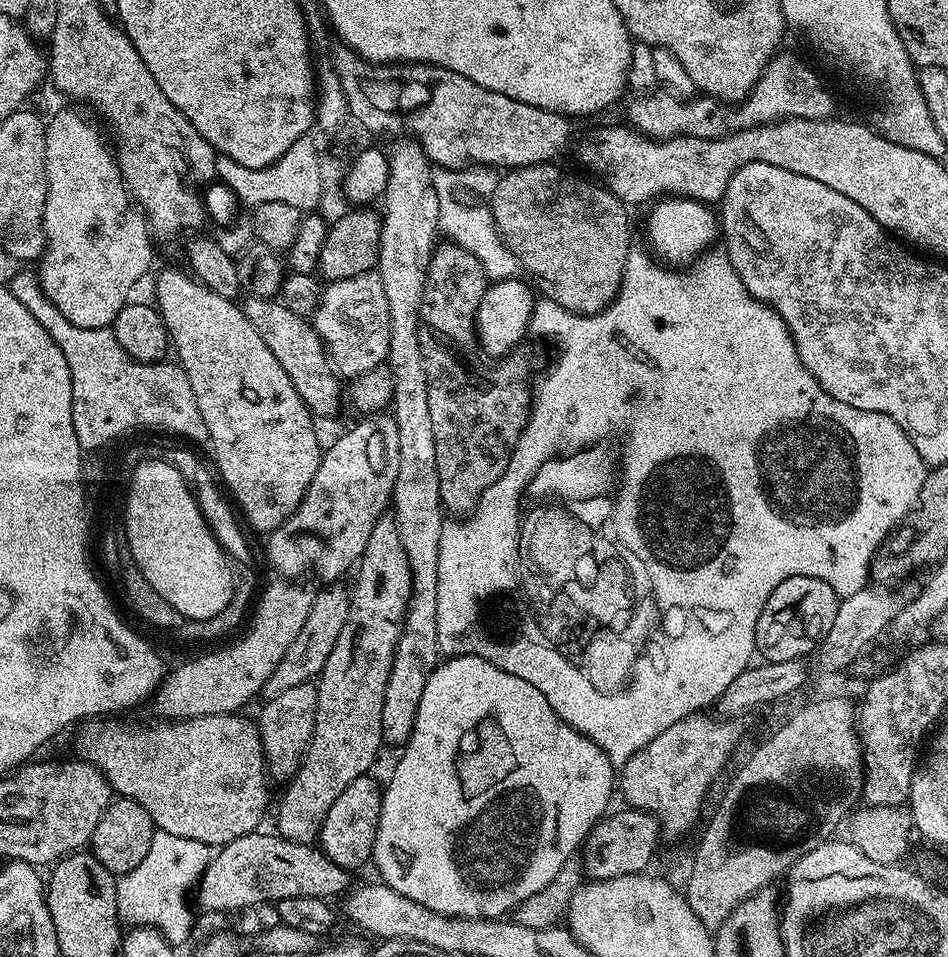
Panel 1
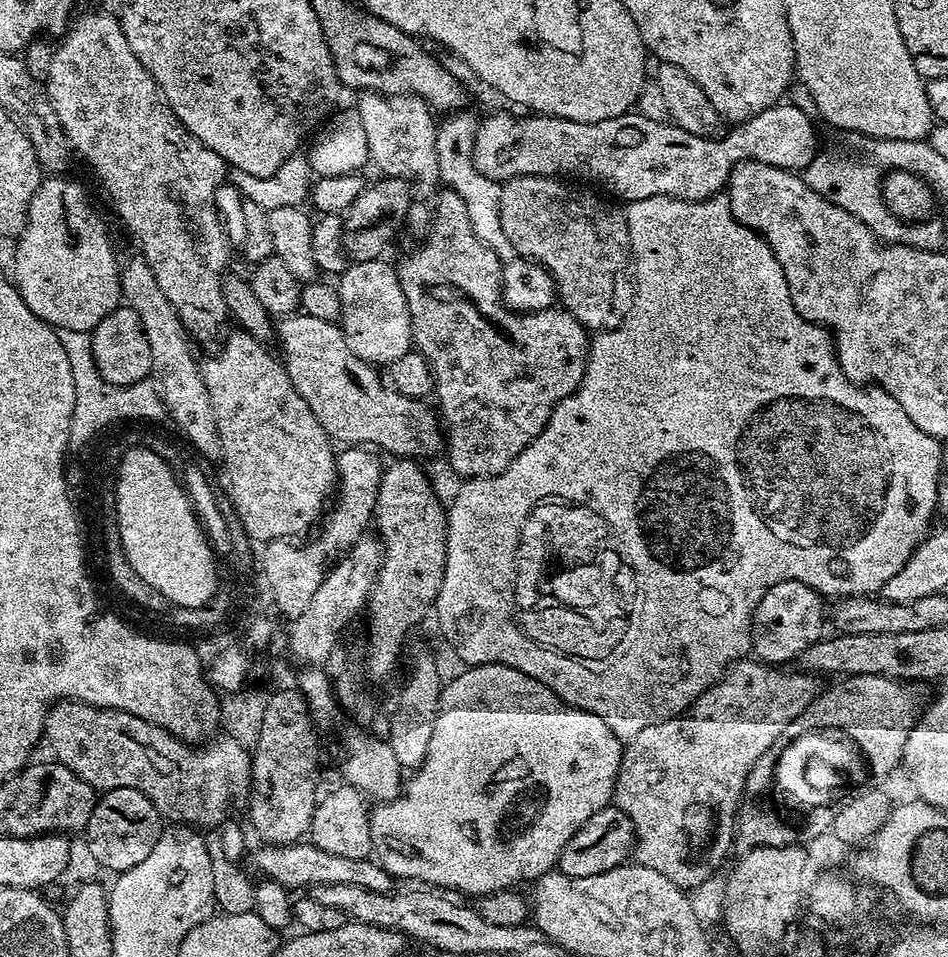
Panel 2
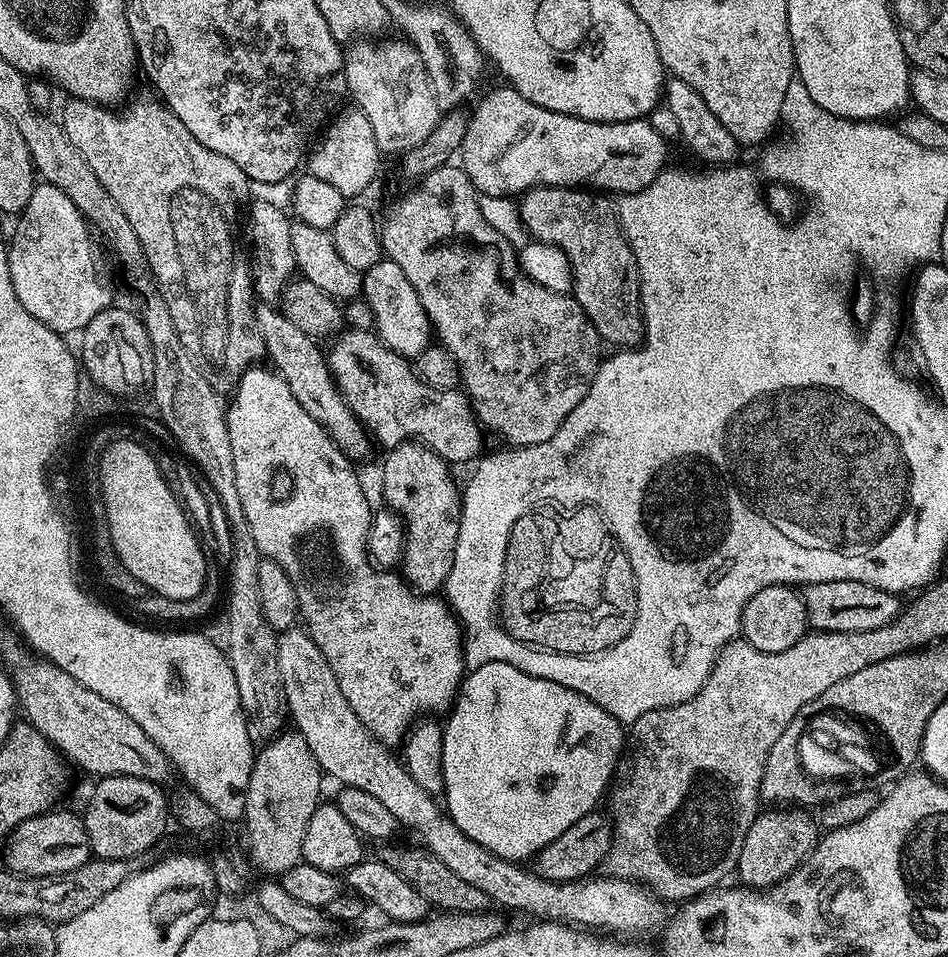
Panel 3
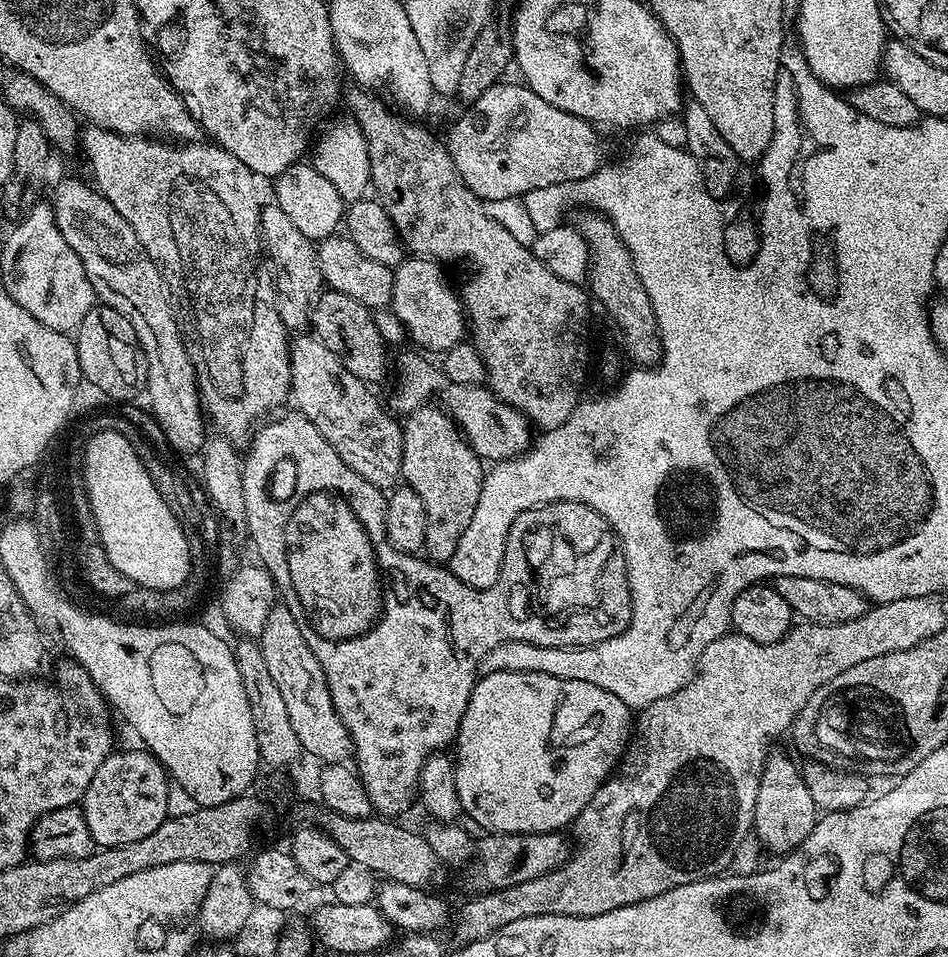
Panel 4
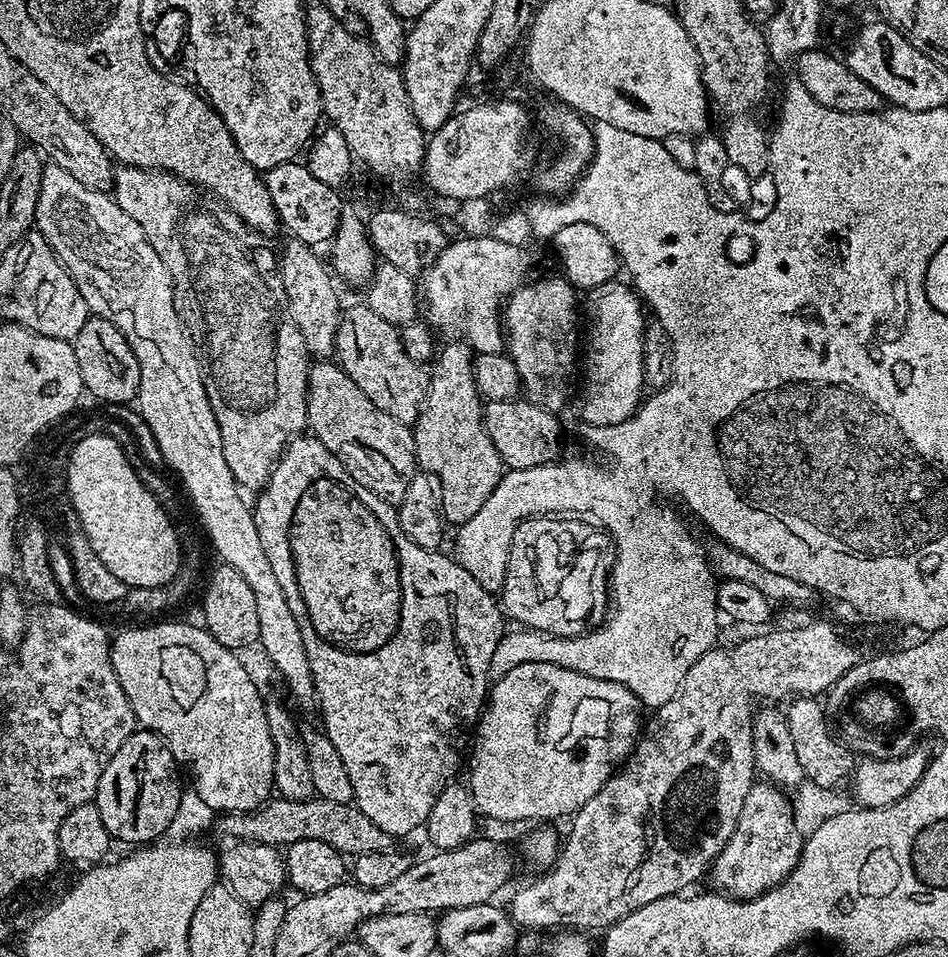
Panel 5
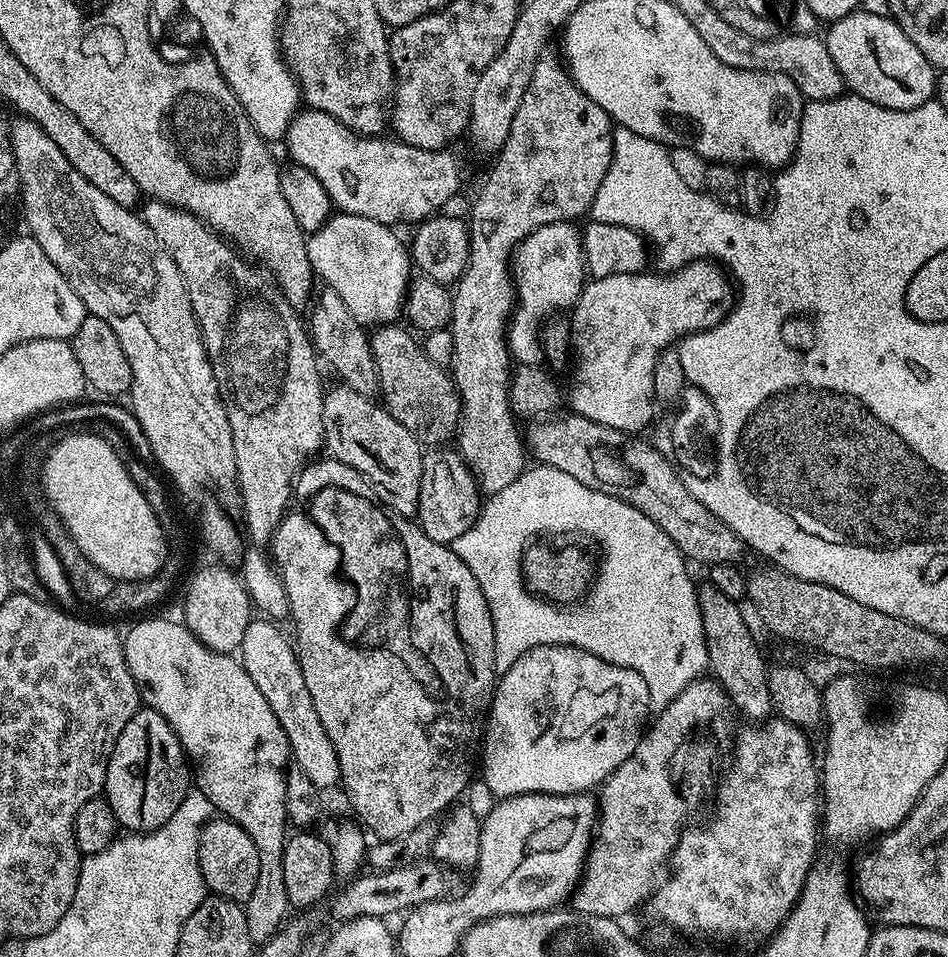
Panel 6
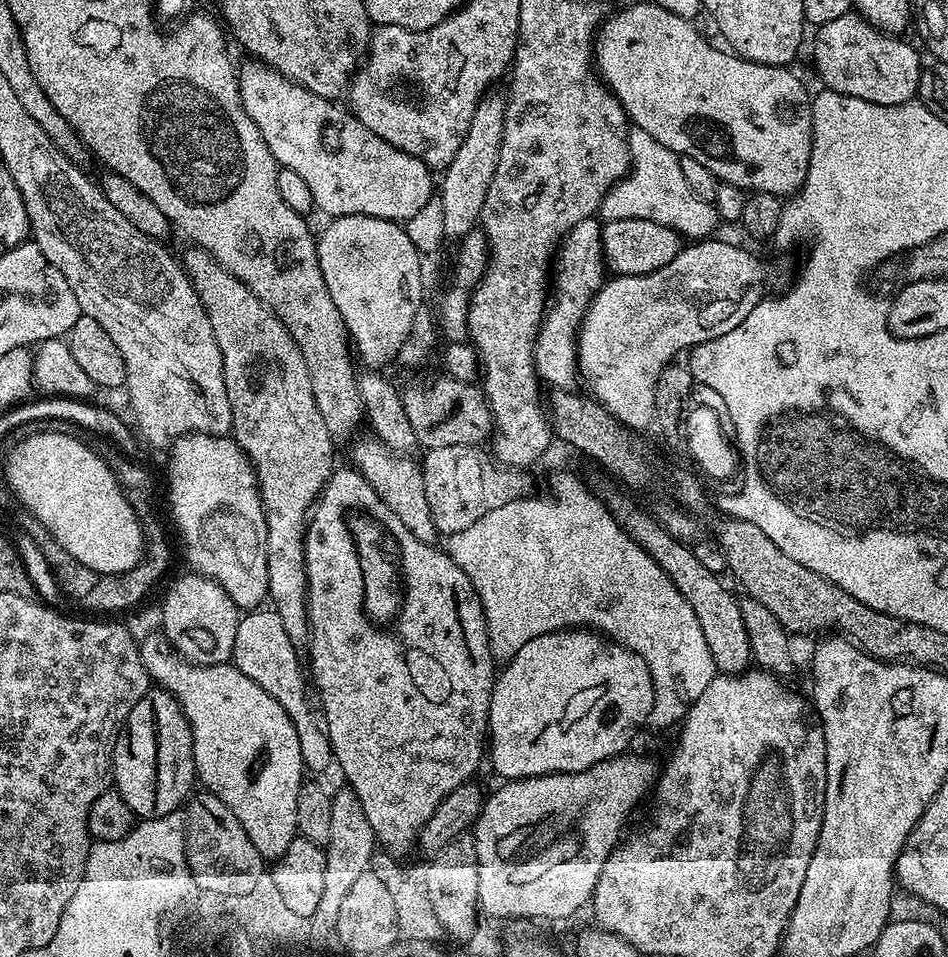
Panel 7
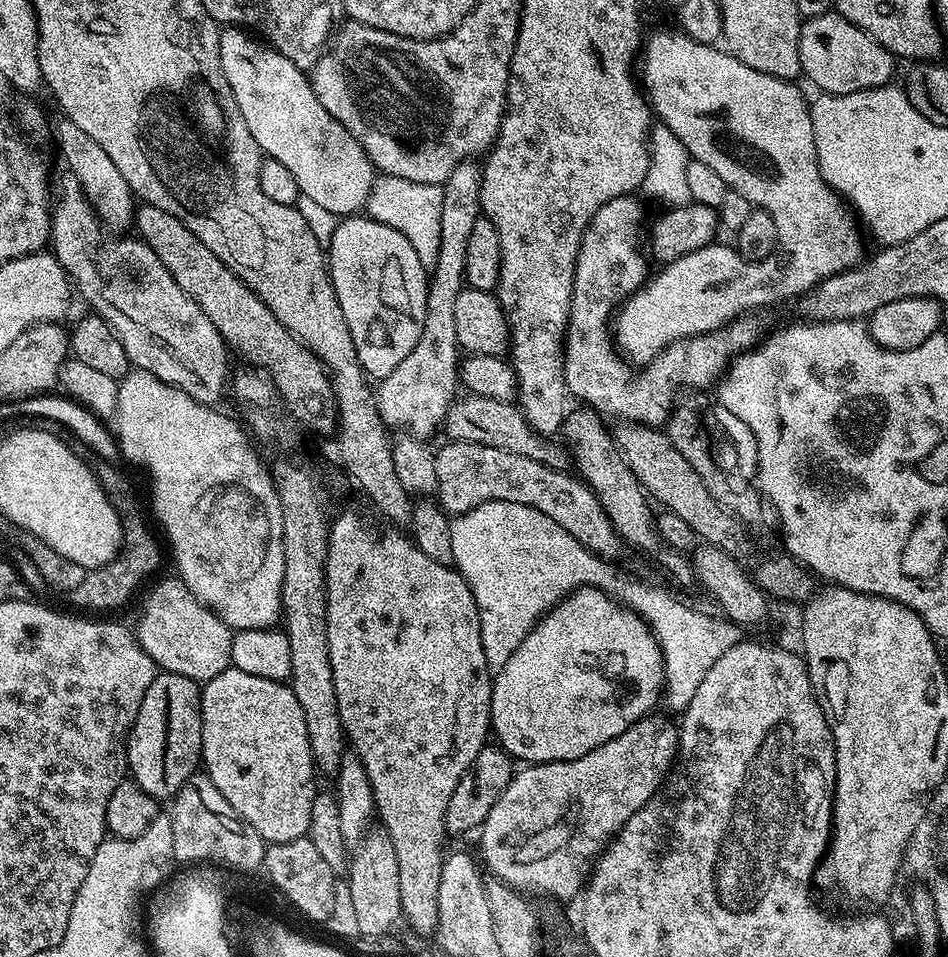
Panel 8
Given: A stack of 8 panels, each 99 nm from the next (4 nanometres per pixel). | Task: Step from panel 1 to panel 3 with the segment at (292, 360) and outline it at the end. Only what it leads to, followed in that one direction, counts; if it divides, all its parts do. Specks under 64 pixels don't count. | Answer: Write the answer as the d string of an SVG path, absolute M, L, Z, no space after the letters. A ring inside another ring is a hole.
M344 330L332 342L332 349L327 349L326 359L328 369L332 371L332 377L336 380L336 387L352 408L364 431L377 445L381 444L381 449L387 450L397 448L399 444L419 442L442 457L450 466L464 464L467 460L475 461L481 455L480 447L484 444L486 432L476 419L472 403L463 391L456 388L438 390L430 386L421 376L416 375L409 357L399 356L397 352L390 350L381 342L380 337L371 331Z

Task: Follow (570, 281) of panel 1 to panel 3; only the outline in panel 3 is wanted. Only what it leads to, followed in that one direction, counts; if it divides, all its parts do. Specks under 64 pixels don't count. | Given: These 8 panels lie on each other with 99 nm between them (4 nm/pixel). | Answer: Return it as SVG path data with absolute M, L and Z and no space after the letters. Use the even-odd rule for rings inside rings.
M542 186L530 188L518 200L518 215L523 231L533 240L557 244L570 258L572 267L572 290L578 306L590 318L594 330L598 330L601 341L608 340L612 346L636 346L644 339L644 313L640 311L640 274L637 253L628 244L615 203L607 195L596 190Z

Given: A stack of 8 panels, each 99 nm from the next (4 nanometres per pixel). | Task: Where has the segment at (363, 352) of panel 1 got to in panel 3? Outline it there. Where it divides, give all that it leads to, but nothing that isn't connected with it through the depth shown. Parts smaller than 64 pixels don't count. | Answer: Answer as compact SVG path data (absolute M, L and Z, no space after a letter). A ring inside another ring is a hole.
M381 258L373 268L363 273L362 299L373 311L375 335L390 350L394 350L399 356L415 358L430 346L434 329L418 302L414 286L410 286L410 278L402 274L402 266L398 266L398 262Z

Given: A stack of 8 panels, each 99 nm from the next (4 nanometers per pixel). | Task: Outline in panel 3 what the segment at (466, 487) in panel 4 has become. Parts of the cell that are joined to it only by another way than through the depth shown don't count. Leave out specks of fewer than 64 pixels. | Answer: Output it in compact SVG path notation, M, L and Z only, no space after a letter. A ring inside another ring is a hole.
M409 442L407 444L399 444L397 448L387 449L384 460L384 501L387 507L391 508L393 512L400 515L401 520L404 522L404 531L406 533L404 538L404 555L402 557L402 575L411 584L415 591L421 594L436 594L443 589L446 578L450 574L450 566L454 566L454 546L458 542L458 526L460 525L460 502L462 499L461 489L456 488L456 484L452 481L453 469L448 465L442 457L434 454L424 444L419 442Z

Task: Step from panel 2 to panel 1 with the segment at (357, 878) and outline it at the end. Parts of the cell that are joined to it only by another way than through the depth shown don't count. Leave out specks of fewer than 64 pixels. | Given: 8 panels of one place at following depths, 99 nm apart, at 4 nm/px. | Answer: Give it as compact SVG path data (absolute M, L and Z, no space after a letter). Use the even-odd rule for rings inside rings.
M257 830L242 838L234 838L234 842L223 845L217 851L220 853L217 856L215 853L209 859L194 892L204 912L224 911L233 914L243 908L255 910L261 904L299 896L331 901L332 896L343 897L349 891L349 869L330 862L330 858L319 847L299 844L271 831L264 831Z

